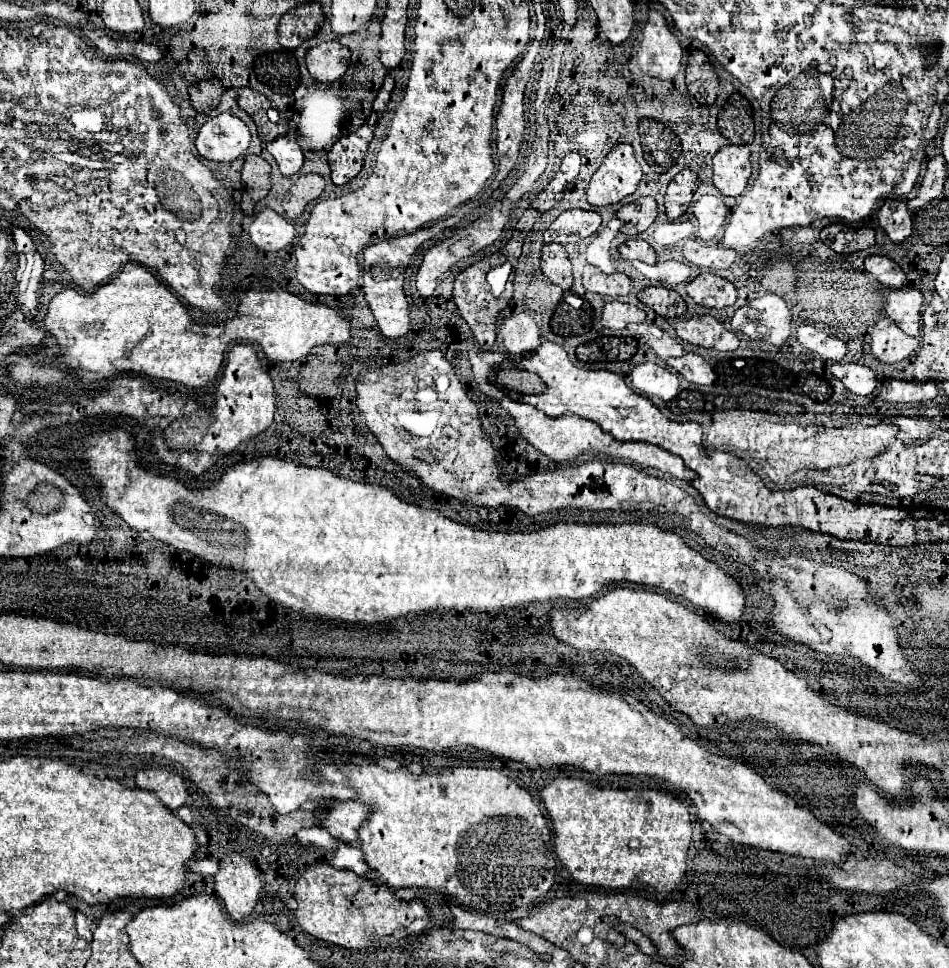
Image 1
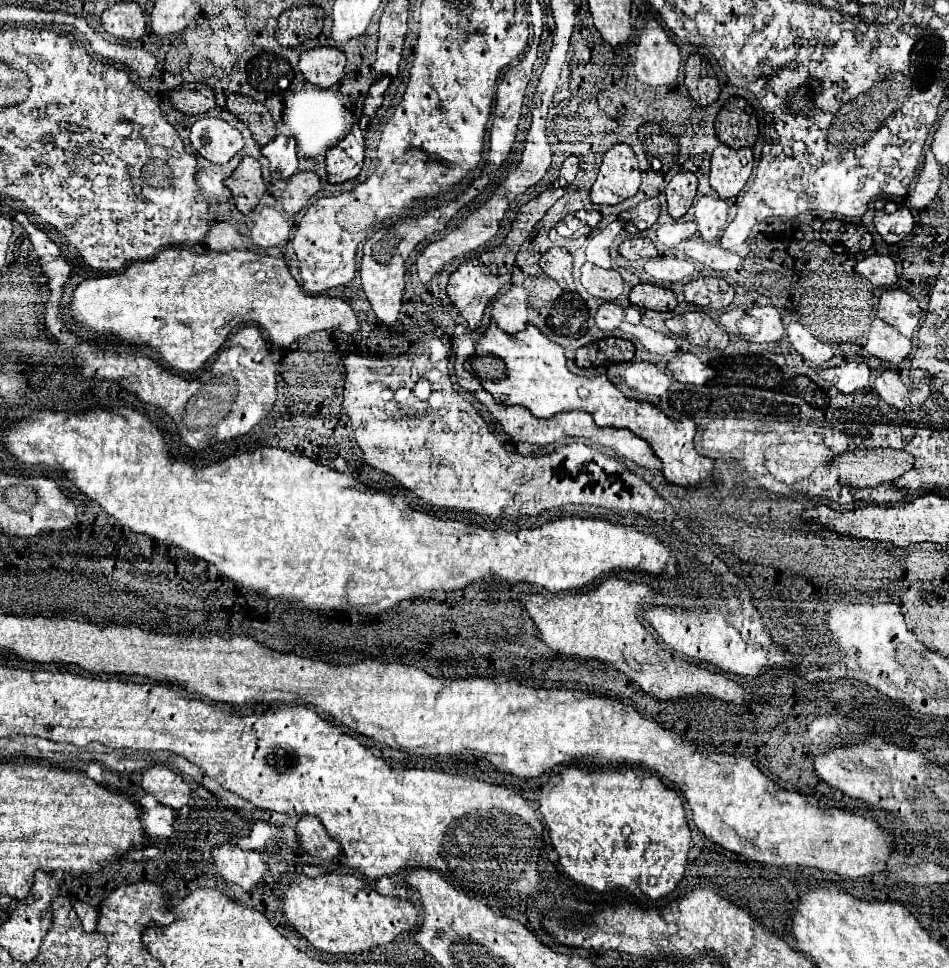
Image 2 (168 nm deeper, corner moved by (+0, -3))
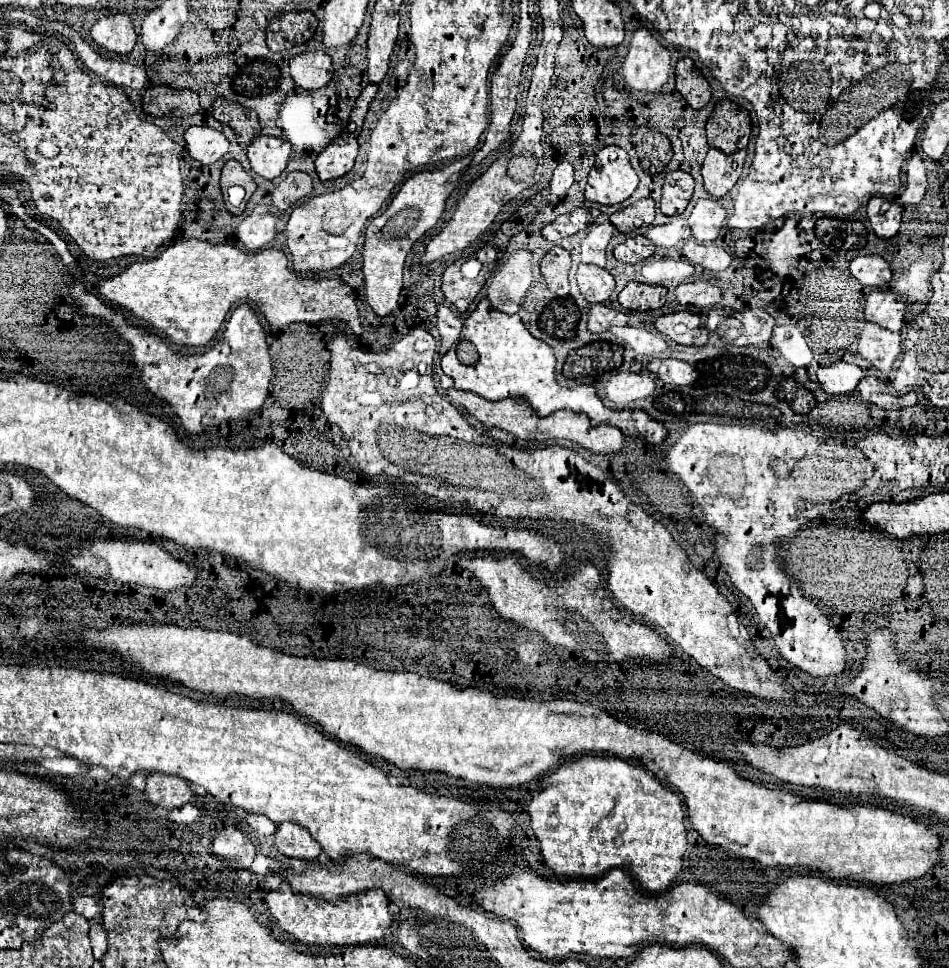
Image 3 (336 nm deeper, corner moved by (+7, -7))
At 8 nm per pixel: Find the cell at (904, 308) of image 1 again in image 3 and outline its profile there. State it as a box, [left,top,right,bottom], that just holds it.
[863,290,905,332]

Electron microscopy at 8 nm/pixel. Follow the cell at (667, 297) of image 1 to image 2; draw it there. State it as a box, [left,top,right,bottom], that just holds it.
[630,284,676,312]

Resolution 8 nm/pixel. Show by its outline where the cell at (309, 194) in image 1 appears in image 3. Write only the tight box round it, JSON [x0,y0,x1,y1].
[273,172,313,210]

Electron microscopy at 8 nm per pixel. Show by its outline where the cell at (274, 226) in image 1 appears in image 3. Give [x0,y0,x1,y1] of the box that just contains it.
[239,206,275,250]

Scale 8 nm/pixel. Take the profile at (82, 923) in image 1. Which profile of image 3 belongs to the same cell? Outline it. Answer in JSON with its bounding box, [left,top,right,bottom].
[73,896,103,920]

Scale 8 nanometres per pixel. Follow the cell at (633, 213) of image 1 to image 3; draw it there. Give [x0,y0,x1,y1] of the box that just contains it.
[611,198,655,232]

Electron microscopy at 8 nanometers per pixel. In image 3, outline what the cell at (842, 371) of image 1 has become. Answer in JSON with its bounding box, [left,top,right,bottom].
[811,362,863,394]

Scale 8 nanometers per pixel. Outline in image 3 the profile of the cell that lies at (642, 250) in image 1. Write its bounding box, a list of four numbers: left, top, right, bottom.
[613,234,655,264]

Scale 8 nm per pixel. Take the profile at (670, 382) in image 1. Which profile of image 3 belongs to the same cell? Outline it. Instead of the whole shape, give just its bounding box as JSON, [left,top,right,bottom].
[605,372,655,404]

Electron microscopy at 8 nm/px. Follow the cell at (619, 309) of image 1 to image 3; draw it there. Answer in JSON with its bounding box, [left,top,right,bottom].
[589,304,617,332]

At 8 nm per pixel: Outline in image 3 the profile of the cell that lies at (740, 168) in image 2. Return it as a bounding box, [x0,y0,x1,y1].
[703,148,745,198]

